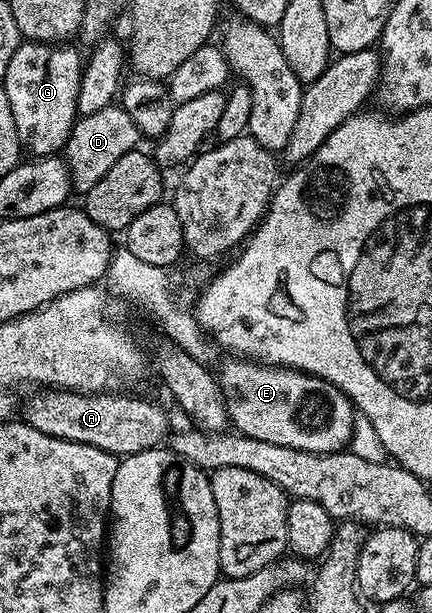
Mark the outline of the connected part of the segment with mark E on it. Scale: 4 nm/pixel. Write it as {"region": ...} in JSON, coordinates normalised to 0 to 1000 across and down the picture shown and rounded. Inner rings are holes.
{"region":[[[523,586],[502,623],[514,635],[530,692],[567,713],[602,716],[611,723],[639,723],[648,729],[676,729],[715,739],[780,739],[810,723],[824,669],[817,659],[769,625],[748,615],[725,615],[690,602],[657,602],[576,586]]]}

